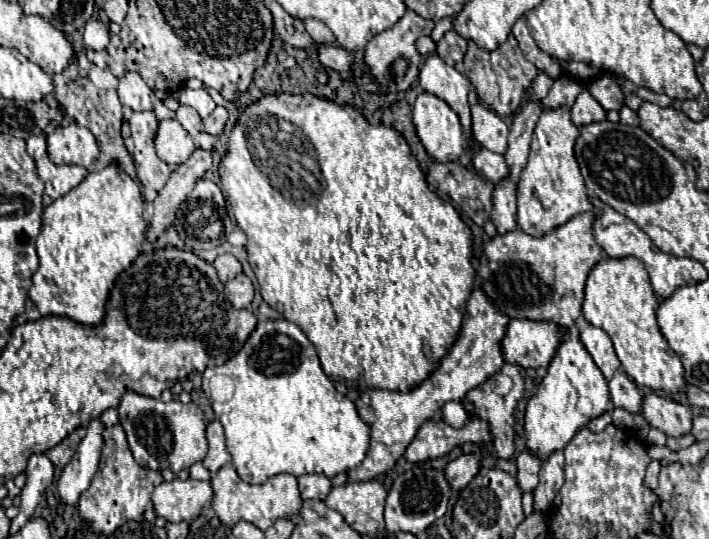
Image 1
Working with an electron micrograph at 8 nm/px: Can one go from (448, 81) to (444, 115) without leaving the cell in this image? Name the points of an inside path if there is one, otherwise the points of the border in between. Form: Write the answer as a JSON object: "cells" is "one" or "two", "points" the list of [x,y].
{"cells":"two","points":[[421,91],[434,94],[451,106],[459,115],[464,128],[464,135],[466,135],[469,144]]}

